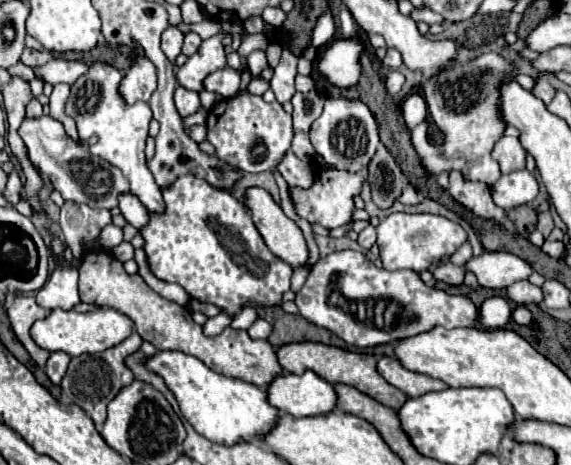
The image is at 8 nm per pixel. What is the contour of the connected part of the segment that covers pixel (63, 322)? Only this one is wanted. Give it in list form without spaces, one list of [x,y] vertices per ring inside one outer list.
[[[54,309],[46,319],[36,321],[30,329],[32,339],[48,351],[64,351],[70,357],[78,357],[84,353],[100,353],[110,347],[120,345],[124,339],[132,335],[134,321],[126,315],[122,315],[116,309],[94,309],[88,313],[78,313],[78,311],[64,311],[64,309]]]

